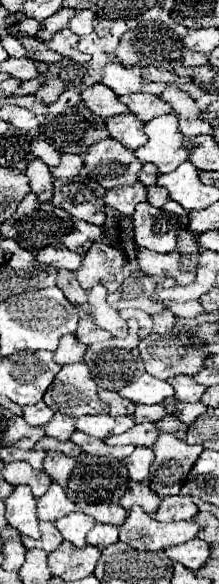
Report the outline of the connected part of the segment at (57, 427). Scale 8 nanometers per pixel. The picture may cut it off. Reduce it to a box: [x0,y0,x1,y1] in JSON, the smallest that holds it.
[42,414,74,440]

